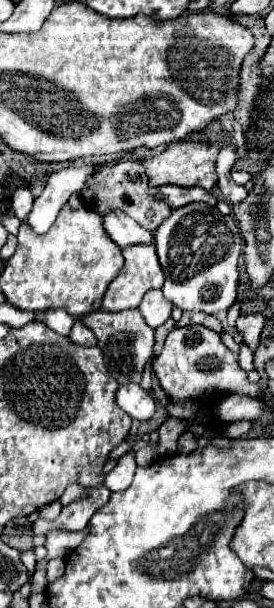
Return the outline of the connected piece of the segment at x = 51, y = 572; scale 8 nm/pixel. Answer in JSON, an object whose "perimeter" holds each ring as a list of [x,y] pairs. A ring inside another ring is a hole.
{"perimeter":[[[52,559],[52,561],[48,561],[48,581],[54,581],[54,579],[62,577],[64,565],[66,565],[64,559]]]}

